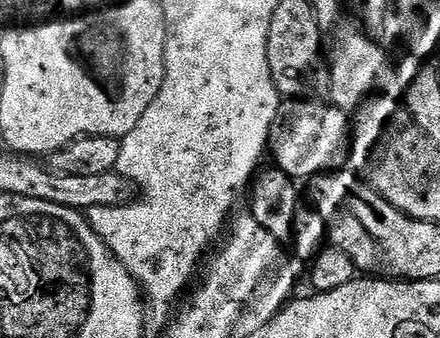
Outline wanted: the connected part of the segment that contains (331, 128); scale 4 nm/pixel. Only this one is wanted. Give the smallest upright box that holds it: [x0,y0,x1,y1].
[269,98,351,178]

